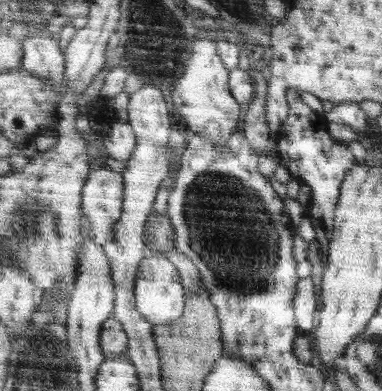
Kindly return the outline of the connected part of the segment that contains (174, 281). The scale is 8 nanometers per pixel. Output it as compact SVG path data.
M149 254L141 263L136 291L136 303L140 312L155 324L170 324L182 318L187 310L188 290L182 283L178 266L164 255Z

